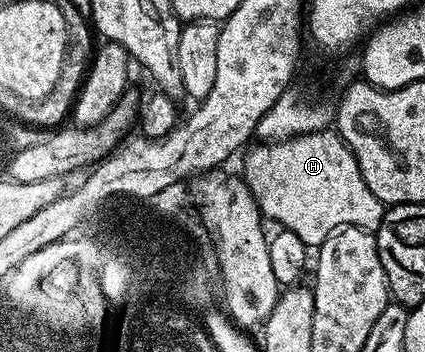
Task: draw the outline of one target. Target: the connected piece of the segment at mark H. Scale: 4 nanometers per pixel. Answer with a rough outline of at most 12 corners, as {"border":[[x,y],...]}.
{"border":[[332,129],[255,144],[263,216],[316,249],[386,207]]}

